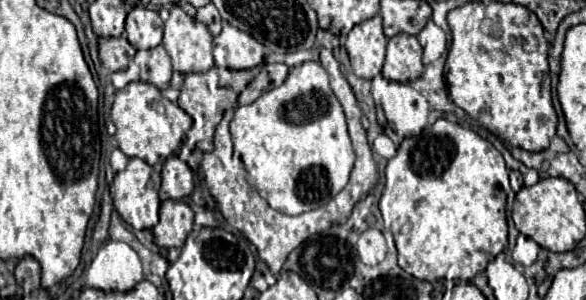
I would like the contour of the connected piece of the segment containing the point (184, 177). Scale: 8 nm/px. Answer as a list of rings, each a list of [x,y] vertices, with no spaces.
[[[169,157],[163,165],[163,183],[159,189],[159,199],[167,201],[167,199],[187,199],[194,189],[194,171],[189,169],[187,163],[183,163],[179,157]]]

